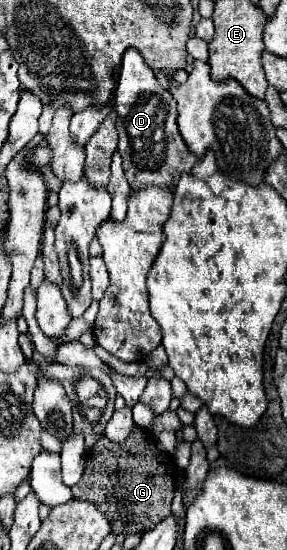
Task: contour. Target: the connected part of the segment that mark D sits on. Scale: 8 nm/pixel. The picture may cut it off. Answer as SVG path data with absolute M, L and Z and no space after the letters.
M126 49L120 63L118 87L114 91L114 107L118 111L118 153L124 161L124 173L132 191L142 187L176 187L182 173L192 171L198 157L192 155L180 137L176 125L176 101L160 87L154 71L146 67L136 49Z

